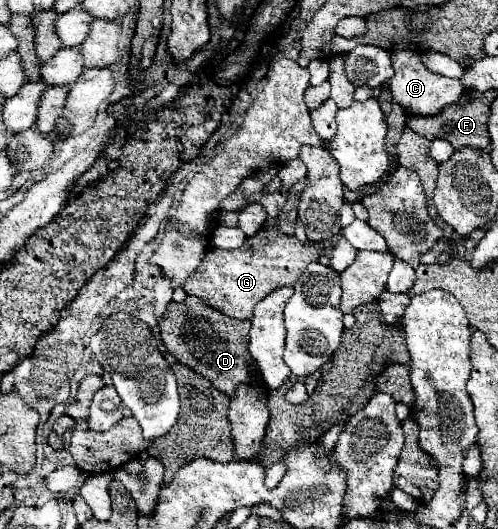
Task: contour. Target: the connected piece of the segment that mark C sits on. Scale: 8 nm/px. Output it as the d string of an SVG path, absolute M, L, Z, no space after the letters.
M401 50L393 54L393 66L395 66L395 74L389 80L389 90L393 100L409 114L409 116L433 116L439 114L445 106L455 104L461 94L463 94L463 86L459 80L455 78L447 78L435 72L429 72L419 54L411 52L411 50Z

